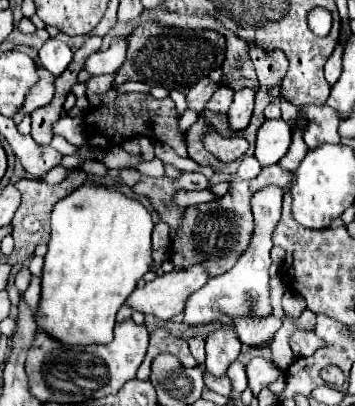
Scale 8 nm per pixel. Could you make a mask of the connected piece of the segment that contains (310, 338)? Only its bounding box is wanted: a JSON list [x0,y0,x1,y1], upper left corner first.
[290,331,322,357]

